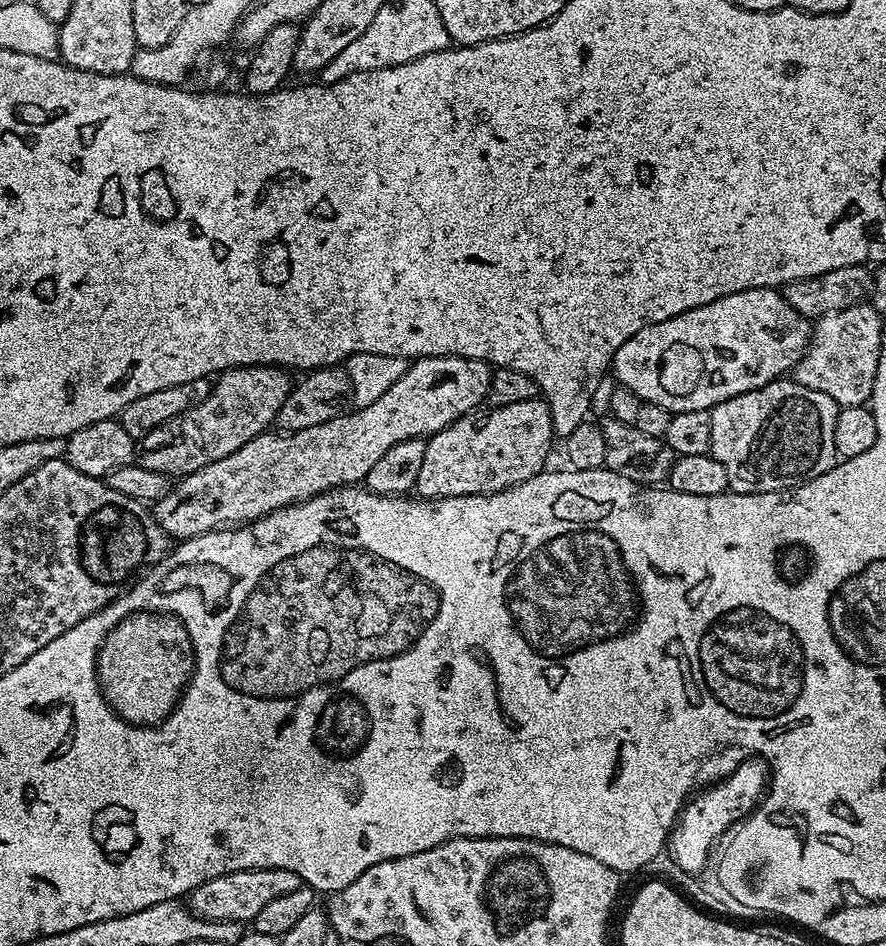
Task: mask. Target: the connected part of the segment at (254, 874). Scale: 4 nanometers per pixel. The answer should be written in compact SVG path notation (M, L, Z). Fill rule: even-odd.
M251 868L245 872L231 872L218 878L210 878L210 882L202 882L187 897L186 903L195 916L204 920L238 920L251 922L266 906L266 902L274 898L282 898L282 894L290 894L302 887L298 874L281 868Z

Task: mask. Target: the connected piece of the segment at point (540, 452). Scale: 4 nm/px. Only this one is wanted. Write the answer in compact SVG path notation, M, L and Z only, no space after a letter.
M537 398L526 402L512 402L510 406L492 408L489 416L480 416L479 411L468 412L450 426L438 430L427 437L426 454L414 489L417 497L425 500L441 500L451 496L489 496L491 492L501 492L515 484L526 482L545 471L548 451L552 448L554 433L552 415L547 403Z

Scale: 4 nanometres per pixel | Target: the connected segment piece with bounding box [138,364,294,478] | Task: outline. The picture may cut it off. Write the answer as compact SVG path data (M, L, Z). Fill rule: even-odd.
M267 364L229 368L219 373L211 394L203 402L139 437L139 464L146 470L176 478L189 476L210 462L218 462L218 458L226 458L226 454L234 454L234 450L246 446L246 442L275 425L278 410L294 387L294 380L288 376L291 375L285 369Z

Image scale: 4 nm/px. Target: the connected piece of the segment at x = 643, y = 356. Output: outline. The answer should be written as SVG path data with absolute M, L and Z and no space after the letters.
M751 288L750 290L742 290L738 294L726 294L726 298L718 298L714 302L706 302L706 306L698 306L694 310L686 310L674 318L666 318L666 322L658 322L638 330L638 334L626 338L626 342L622 342L622 346L618 346L618 354L614 354L610 372L613 377L616 375L615 383L619 387L626 390L634 390L634 394L638 394L640 400L649 404L666 406L666 410L670 413L675 414L686 410L710 410L738 394L746 394L750 390L758 390L770 382L781 379L785 374L791 373L795 369L796 364L803 359L804 352L807 351L811 338L812 324L809 317L798 314L798 310L794 310L794 306L790 306L787 298L777 289Z

